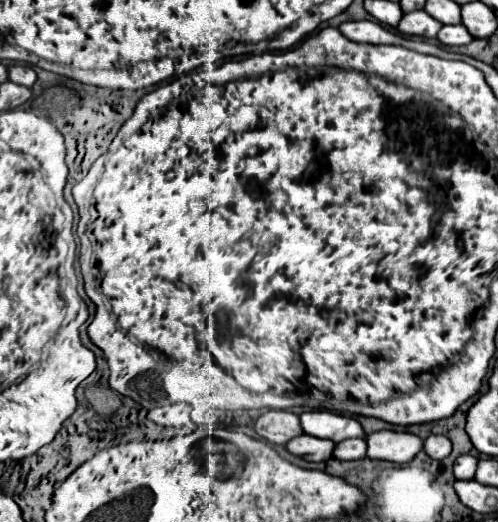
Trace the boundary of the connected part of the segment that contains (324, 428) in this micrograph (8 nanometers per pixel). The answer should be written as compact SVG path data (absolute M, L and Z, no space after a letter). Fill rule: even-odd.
M306 411L300 415L300 423L304 427L304 433L320 439L332 439L334 443L350 437L366 437L364 427L356 417L330 411Z

